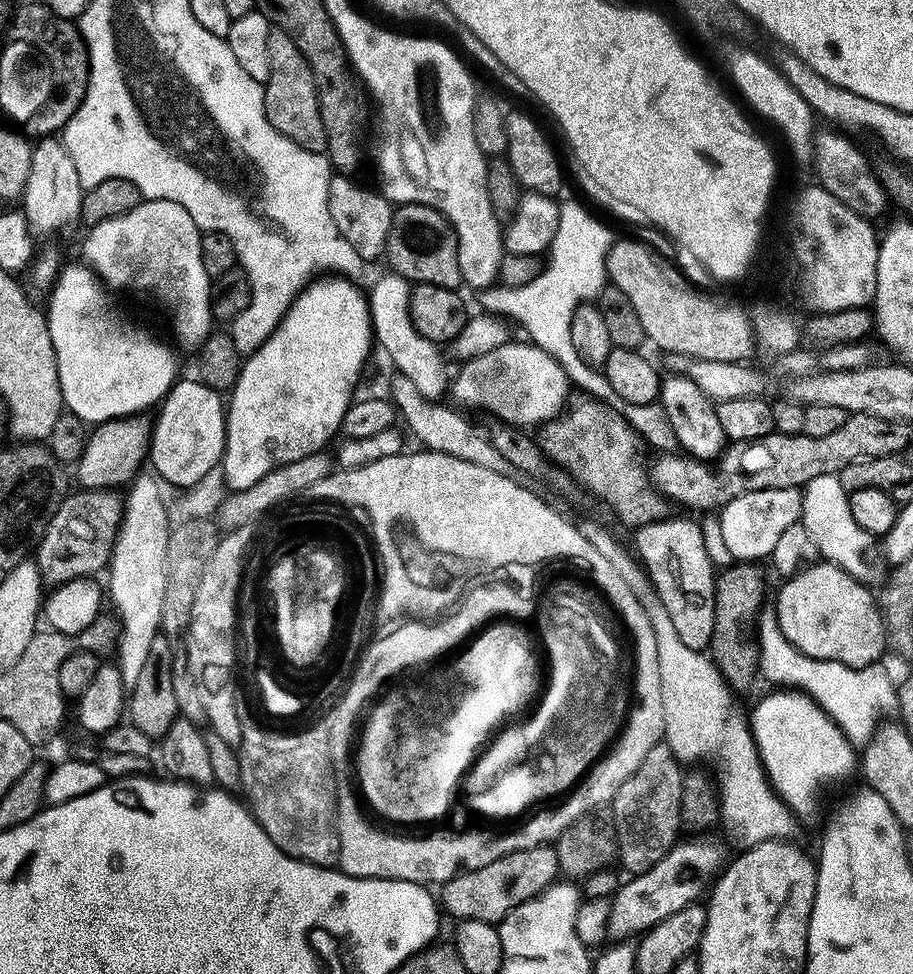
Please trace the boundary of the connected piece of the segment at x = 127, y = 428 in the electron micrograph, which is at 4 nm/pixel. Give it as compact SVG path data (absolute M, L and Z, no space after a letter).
M148 414L120 416L95 425L89 431L82 458L74 465L74 480L84 490L116 490L119 484L127 485L141 471L140 463L150 456L153 417Z

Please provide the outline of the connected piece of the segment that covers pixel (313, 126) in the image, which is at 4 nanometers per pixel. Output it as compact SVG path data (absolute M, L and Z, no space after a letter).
M273 27L270 34L270 78L264 85L264 109L270 126L274 126L274 130L286 138L298 142L298 146L311 152L324 152L327 149L328 135L324 114L320 111L316 75L296 45L296 39L278 27Z

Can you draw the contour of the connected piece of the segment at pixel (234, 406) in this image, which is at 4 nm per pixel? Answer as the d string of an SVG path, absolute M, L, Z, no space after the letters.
M332 274L327 278L316 278L309 283L308 287L302 289L297 294L296 300L288 308L288 312L280 319L280 325L273 330L270 338L262 347L257 348L240 365L240 377L233 388L230 389L230 397L226 404L226 419L224 422L224 459L222 469L224 468L224 480L229 484L232 492L241 492L250 490L254 482L266 478L275 468L286 466L290 462L298 462L302 458L312 456L315 452L324 452L327 444L331 442L332 435L340 432L340 423L344 421L346 410L354 402L357 395L356 383L360 380L360 371L364 368L364 363L368 360L368 351L374 348L374 333L372 329L372 316L369 308L369 297L352 285L353 281L348 278L341 278L339 275Z

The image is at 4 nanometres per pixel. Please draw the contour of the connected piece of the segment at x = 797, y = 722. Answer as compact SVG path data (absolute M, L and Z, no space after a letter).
M799 689L772 690L750 712L749 727L769 783L778 797L803 821L815 814L817 796L824 786L844 780L857 771L855 745L845 738L816 702Z

